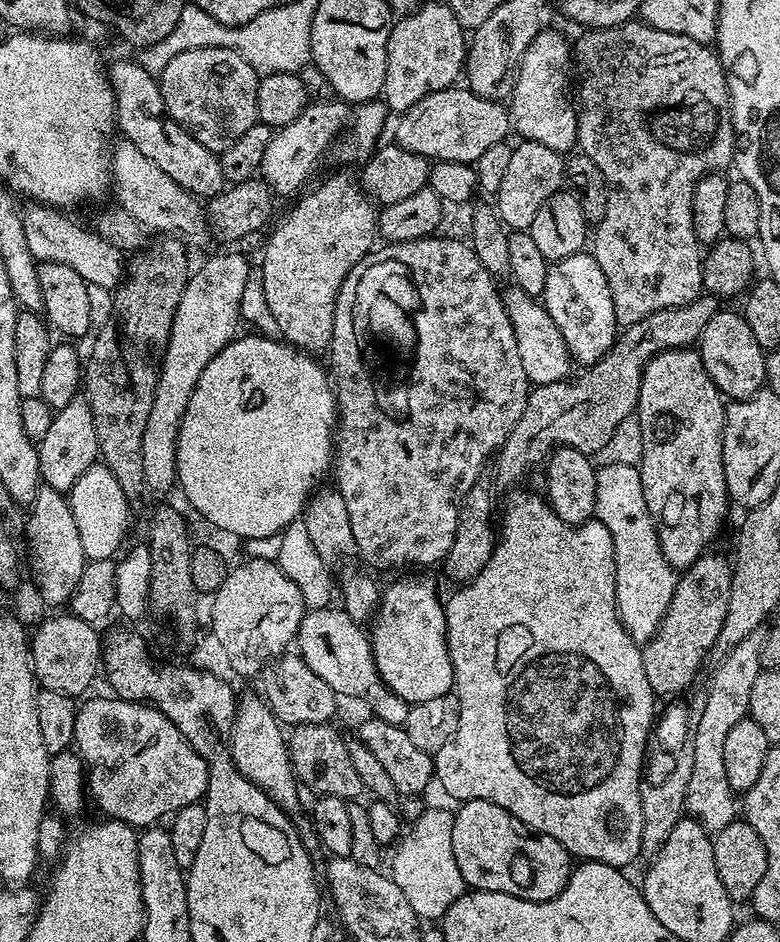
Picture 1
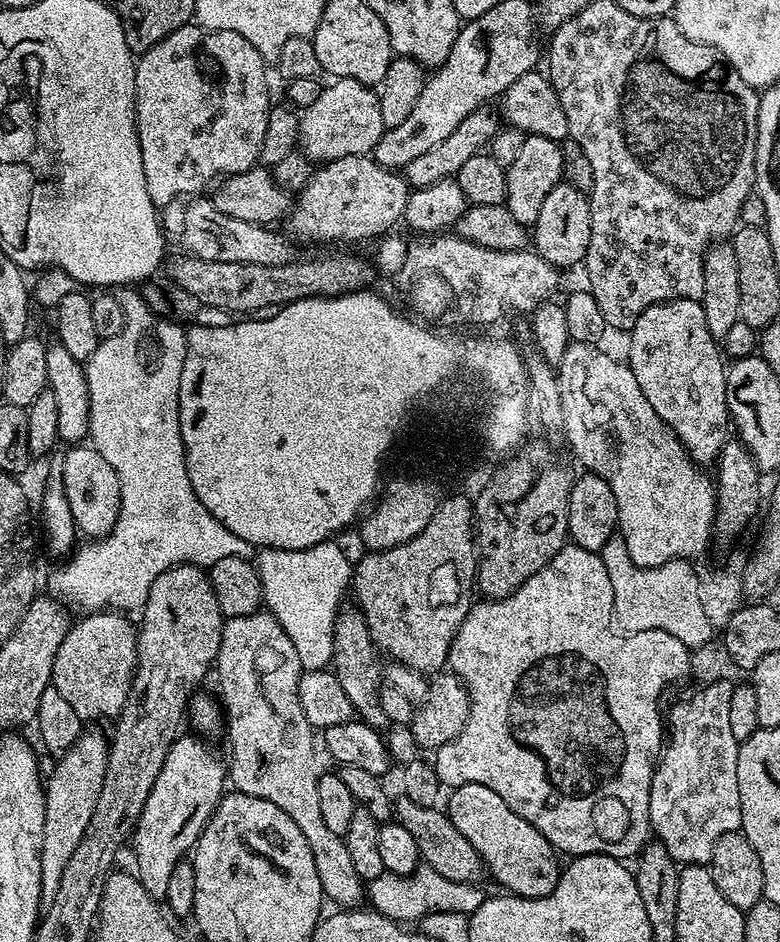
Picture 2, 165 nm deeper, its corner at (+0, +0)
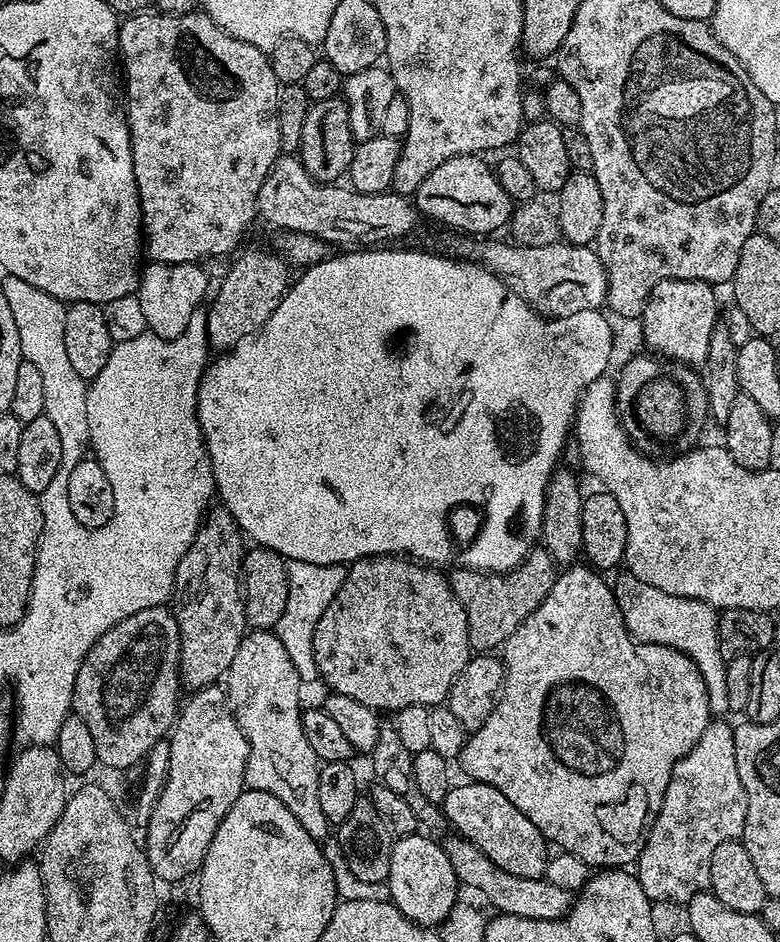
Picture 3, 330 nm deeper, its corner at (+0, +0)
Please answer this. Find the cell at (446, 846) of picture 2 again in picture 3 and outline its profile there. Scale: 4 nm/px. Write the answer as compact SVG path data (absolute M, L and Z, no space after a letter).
M456 834L443 841L450 864L454 868L457 881L464 887L481 892L496 907L497 913L518 918L535 920L561 920L572 908L573 893L562 886L554 886L545 878L518 878L518 874L509 874L502 866L494 866L474 842Z

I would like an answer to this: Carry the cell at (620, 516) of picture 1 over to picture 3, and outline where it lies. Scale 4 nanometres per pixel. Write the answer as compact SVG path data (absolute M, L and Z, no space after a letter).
M622 572L613 581L613 592L619 604L627 632L636 643L670 646L686 653L703 674L706 682L707 702L714 718L724 718L730 714L727 701L726 664L727 657L721 654L720 635L717 633L719 613L697 599L678 598L666 594L629 572Z

